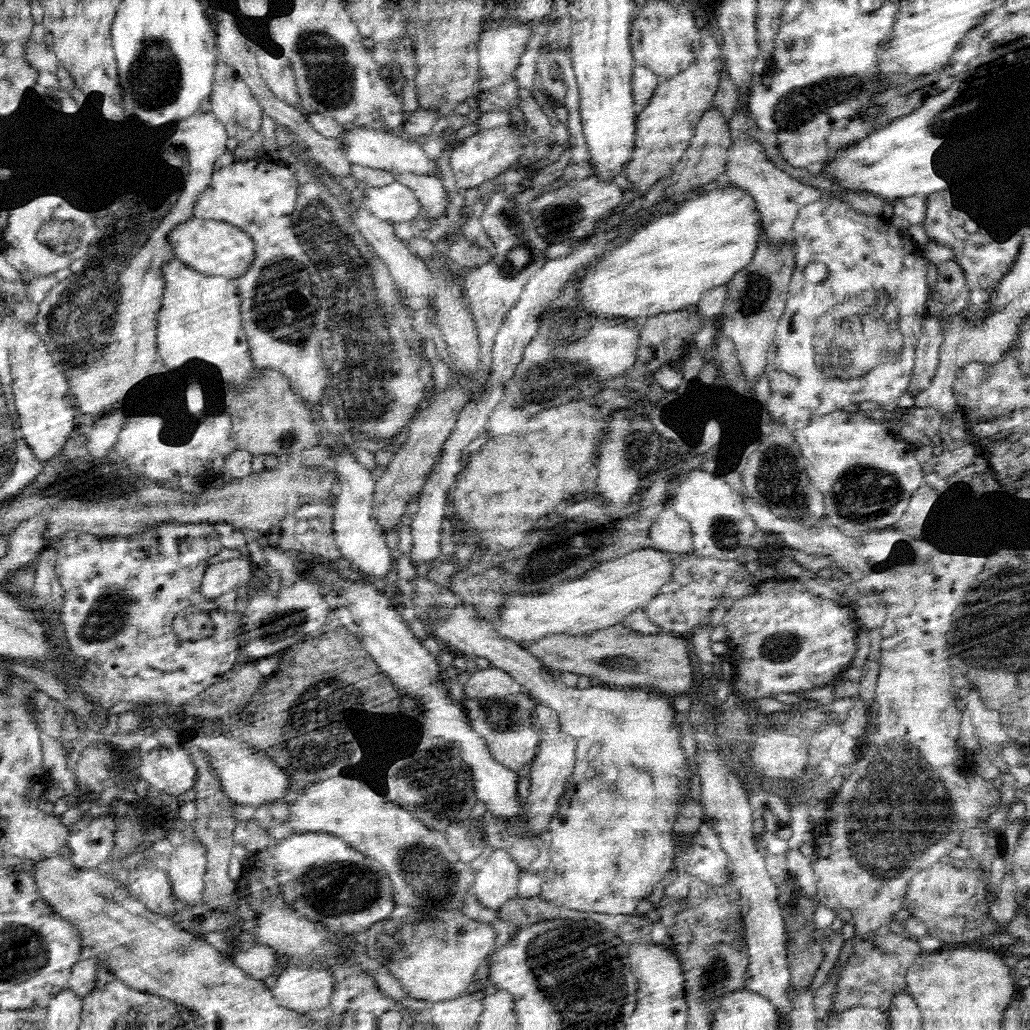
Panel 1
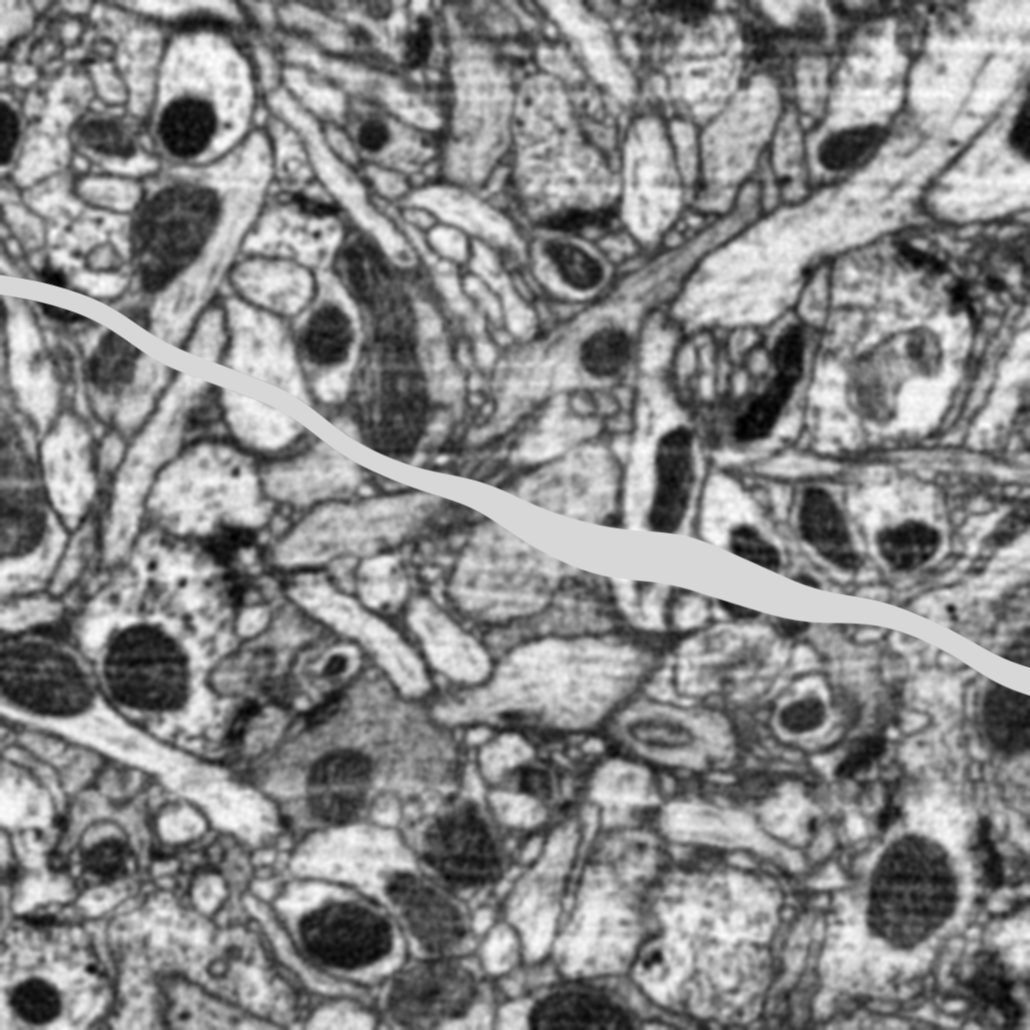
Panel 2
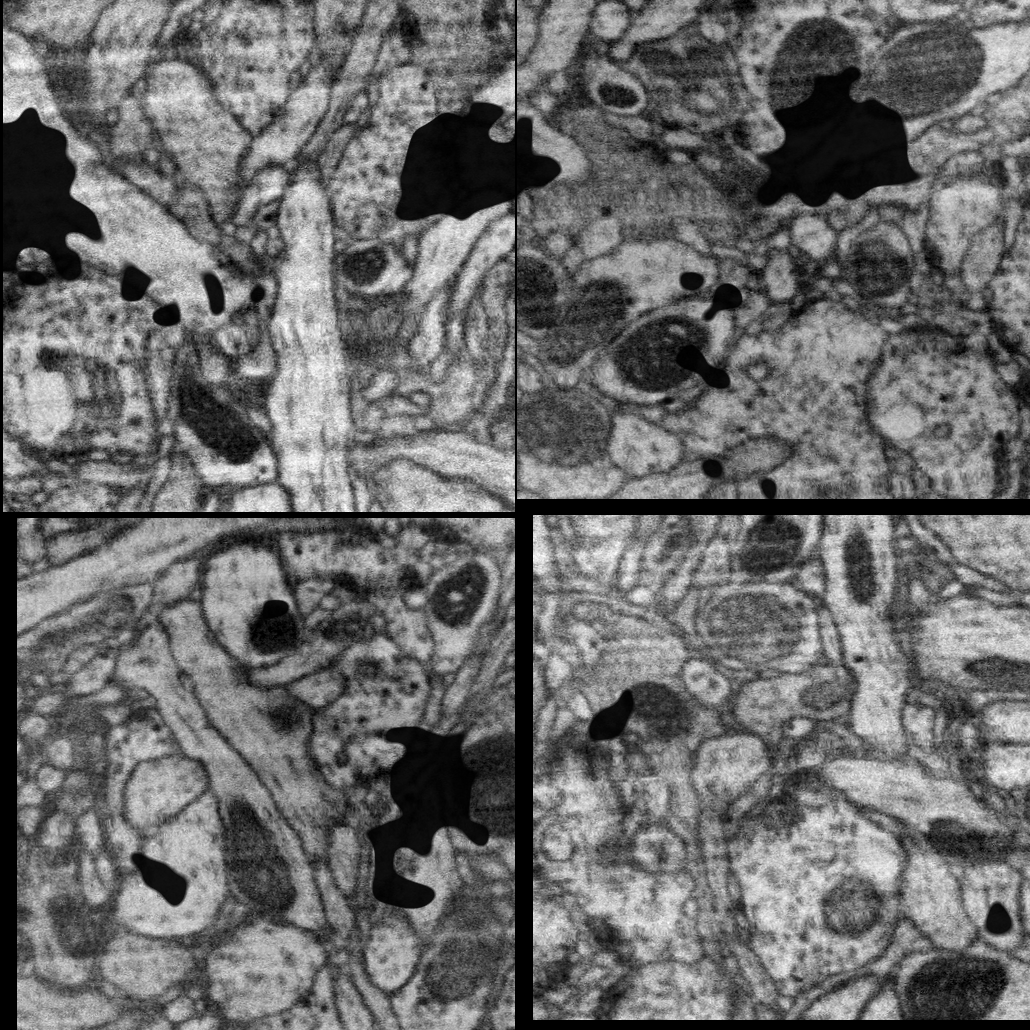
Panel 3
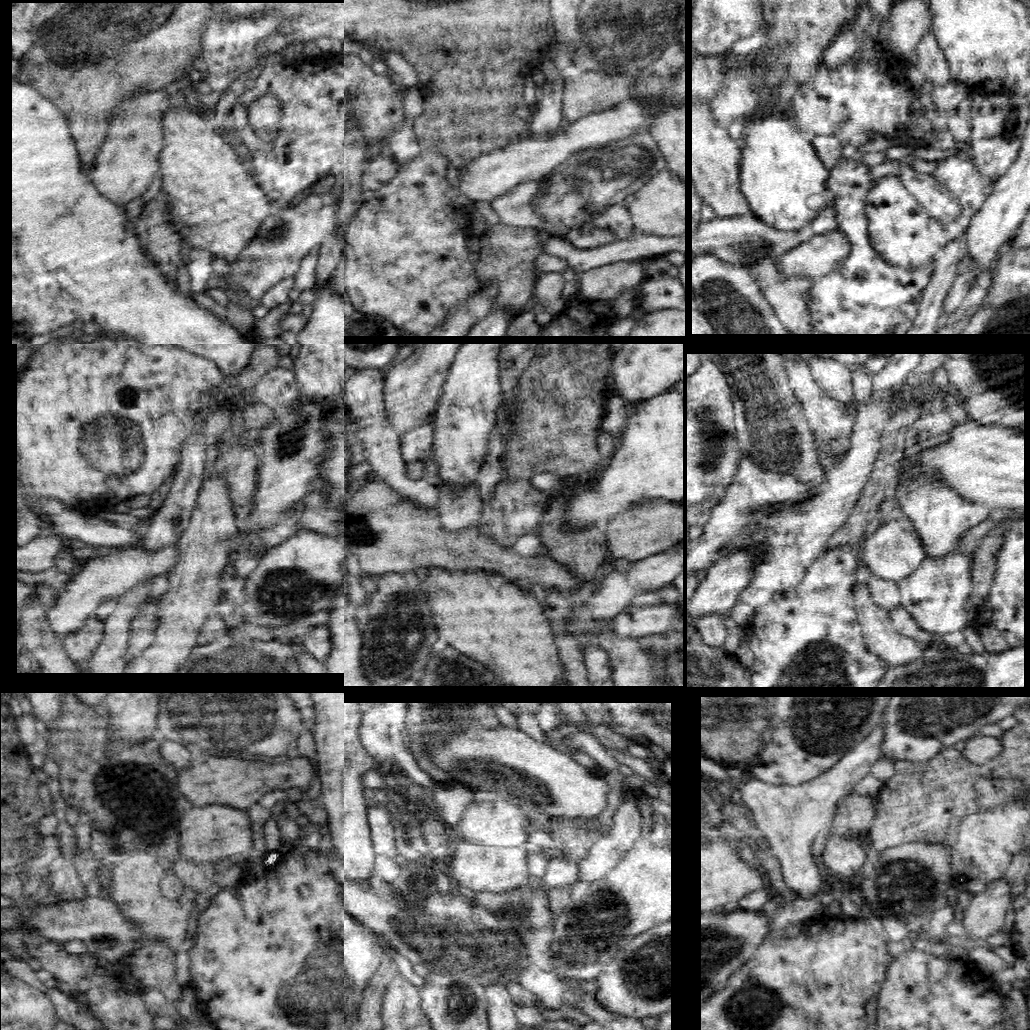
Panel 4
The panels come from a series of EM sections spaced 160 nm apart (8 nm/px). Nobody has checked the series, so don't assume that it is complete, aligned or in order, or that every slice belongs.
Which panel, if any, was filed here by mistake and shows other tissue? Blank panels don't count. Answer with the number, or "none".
none

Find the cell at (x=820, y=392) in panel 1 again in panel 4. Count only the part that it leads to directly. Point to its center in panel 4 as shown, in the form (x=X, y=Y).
(x=106, y=412)

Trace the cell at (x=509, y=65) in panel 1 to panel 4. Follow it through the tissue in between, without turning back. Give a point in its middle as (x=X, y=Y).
(x=408, y=259)

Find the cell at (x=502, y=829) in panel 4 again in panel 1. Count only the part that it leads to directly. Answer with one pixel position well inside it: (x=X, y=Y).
(x=492, y=683)

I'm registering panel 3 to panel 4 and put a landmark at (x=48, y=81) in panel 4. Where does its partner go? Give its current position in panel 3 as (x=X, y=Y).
(x=13, y=18)

